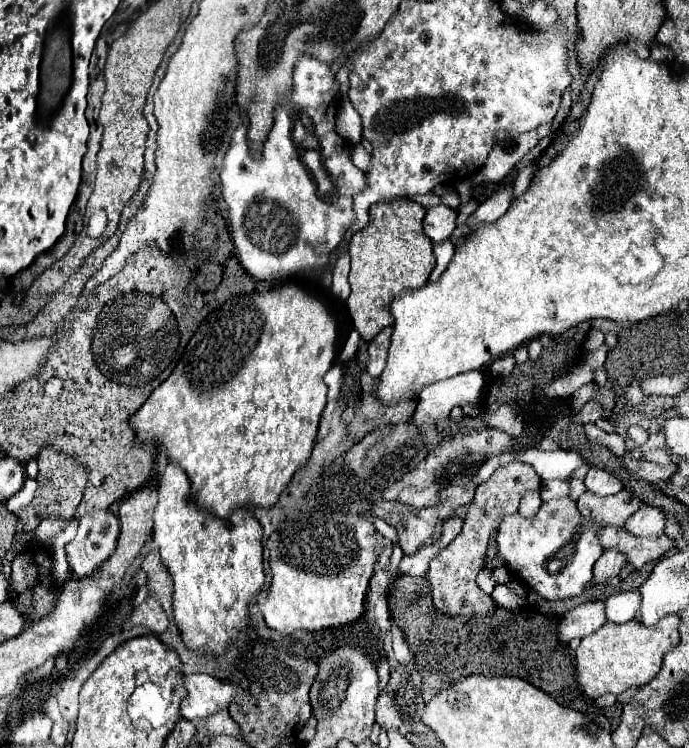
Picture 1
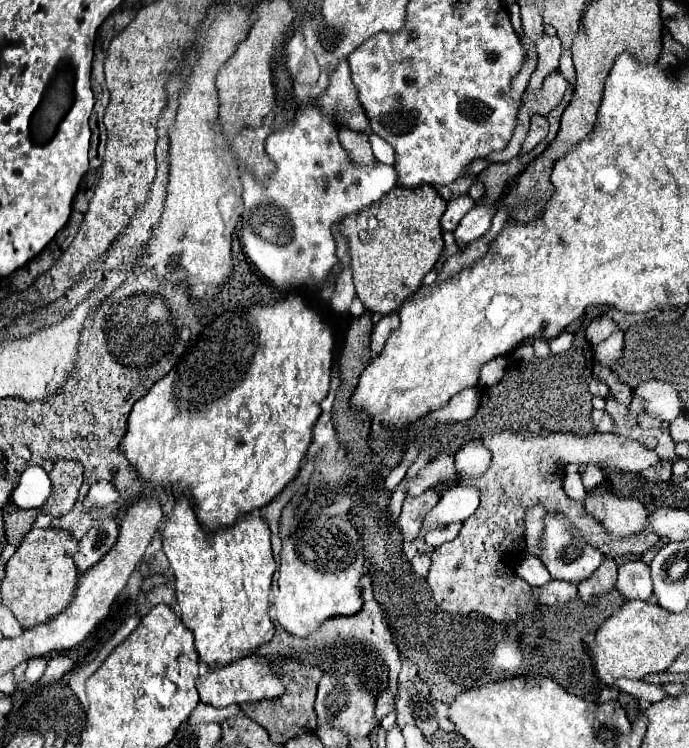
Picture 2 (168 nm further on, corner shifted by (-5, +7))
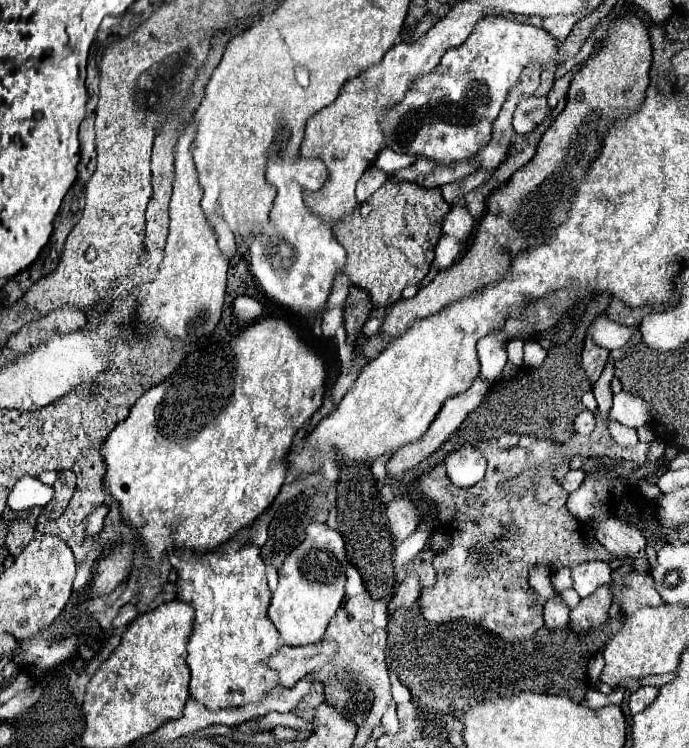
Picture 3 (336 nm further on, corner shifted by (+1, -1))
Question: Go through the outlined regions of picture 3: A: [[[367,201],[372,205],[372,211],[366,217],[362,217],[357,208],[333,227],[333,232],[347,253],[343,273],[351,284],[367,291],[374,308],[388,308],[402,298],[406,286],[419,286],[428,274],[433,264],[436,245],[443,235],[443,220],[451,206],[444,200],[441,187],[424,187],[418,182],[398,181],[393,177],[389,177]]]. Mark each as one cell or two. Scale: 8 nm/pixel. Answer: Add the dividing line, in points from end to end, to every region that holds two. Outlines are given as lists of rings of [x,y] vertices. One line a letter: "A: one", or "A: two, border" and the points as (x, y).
A: one

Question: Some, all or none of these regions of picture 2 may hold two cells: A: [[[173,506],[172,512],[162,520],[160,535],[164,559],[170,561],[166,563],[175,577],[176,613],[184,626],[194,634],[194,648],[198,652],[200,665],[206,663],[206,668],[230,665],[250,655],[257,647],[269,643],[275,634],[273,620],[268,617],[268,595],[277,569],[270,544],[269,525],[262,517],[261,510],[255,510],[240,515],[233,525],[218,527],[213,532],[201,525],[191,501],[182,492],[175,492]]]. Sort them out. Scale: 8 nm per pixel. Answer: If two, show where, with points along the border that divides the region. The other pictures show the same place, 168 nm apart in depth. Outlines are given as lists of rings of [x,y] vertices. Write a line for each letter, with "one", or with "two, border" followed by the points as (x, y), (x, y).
A: one

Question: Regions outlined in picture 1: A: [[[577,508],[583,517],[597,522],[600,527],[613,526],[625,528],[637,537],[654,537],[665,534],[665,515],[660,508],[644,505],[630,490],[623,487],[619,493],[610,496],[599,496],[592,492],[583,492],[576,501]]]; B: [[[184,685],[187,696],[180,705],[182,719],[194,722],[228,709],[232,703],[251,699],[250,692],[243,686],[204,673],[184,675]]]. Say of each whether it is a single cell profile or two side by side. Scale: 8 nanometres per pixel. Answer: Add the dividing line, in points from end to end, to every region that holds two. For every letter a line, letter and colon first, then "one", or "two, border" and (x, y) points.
A: two, border (642, 503), (626, 520), (624, 527)
B: one

